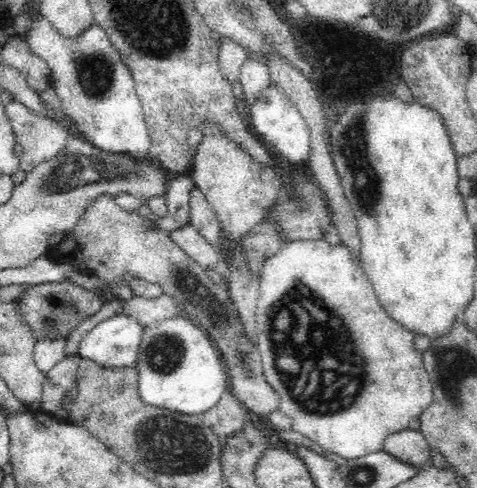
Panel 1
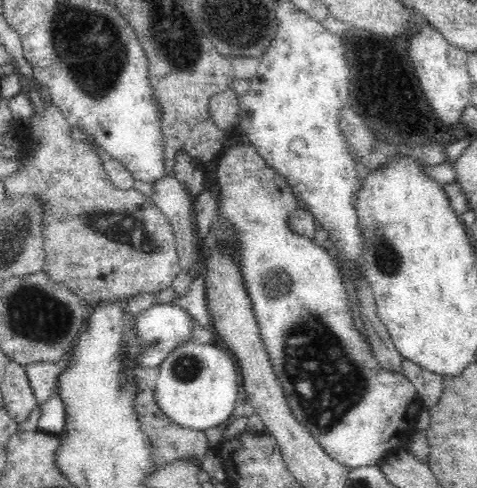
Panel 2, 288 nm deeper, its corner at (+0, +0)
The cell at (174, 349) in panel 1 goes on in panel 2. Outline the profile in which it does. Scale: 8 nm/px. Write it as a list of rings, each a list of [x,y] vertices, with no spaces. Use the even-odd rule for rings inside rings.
[[[190,342],[160,364],[160,378],[156,382],[154,398],[160,410],[178,426],[194,432],[206,432],[234,416],[234,408],[242,394],[240,376],[240,366],[228,352],[210,344],[202,346]]]

